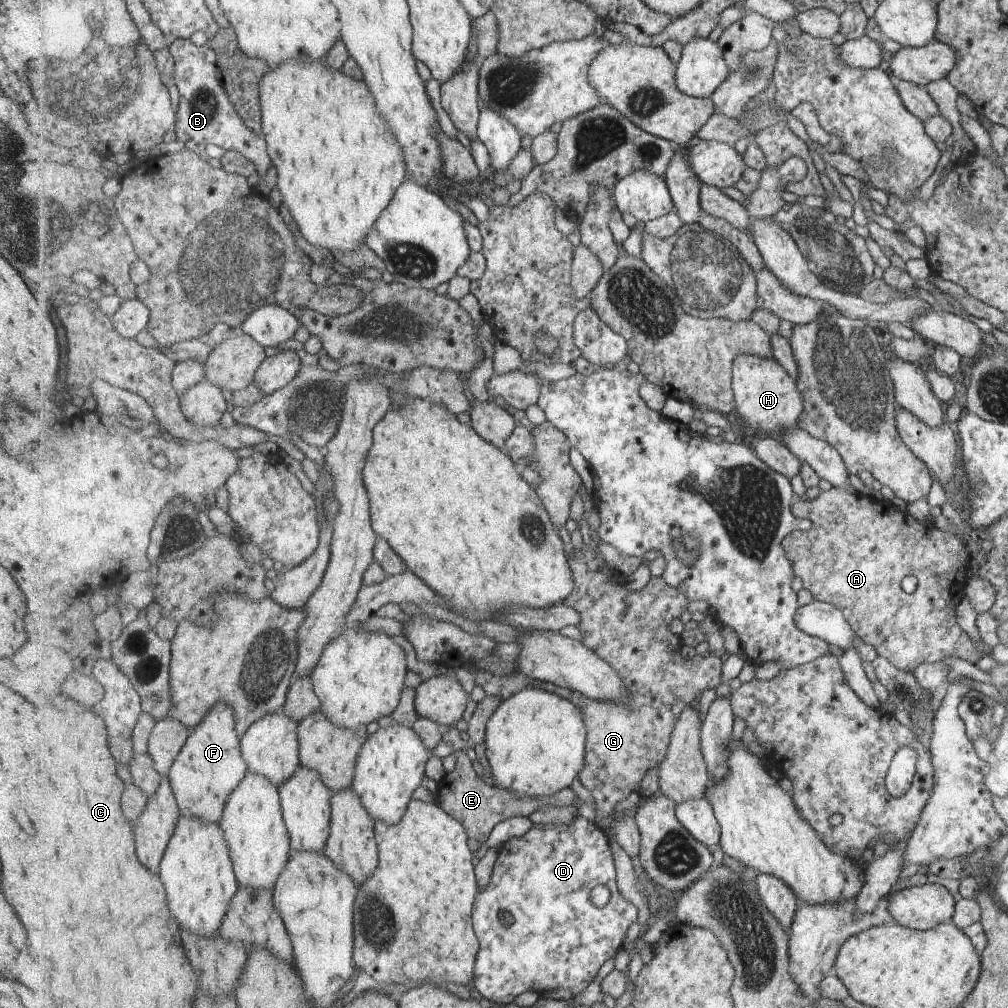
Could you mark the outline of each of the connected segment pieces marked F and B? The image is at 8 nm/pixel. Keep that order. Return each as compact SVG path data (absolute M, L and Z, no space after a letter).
M221 702L191 730L169 774L181 815L199 817L214 823L222 819L229 795L249 771L242 753L242 737L236 726L235 710Z
M189 39L174 41L169 48L174 58L174 83L180 93L180 106L176 112L177 123L174 129L177 140L183 143L186 149L199 155L205 153L209 144L224 150L235 150L245 158L253 160L259 168L260 179L265 178L269 168L273 166L267 151L267 142L262 134L257 135L249 126L245 127L243 118L229 100L229 94L219 80L215 50L206 43L197 46Z

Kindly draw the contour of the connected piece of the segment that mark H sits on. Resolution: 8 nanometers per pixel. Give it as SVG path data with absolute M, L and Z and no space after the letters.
M742 353L737 356L731 371L731 395L735 399L735 412L738 415L735 420L741 422L753 435L765 436L778 435L787 428L797 426L805 409L805 398L797 381L787 373L787 370L777 362L776 358L761 358Z

